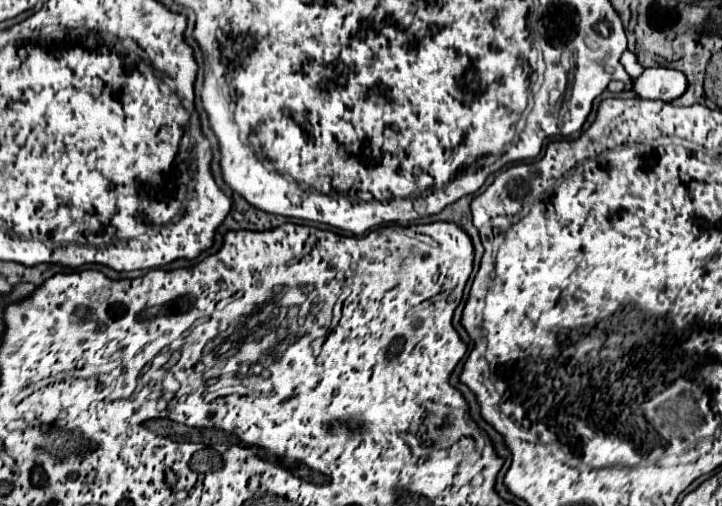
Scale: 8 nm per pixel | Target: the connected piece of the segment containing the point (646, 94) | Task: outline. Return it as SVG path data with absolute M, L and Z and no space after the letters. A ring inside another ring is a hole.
M647 68L639 78L635 78L633 90L641 98L665 100L673 82L675 82L675 98L679 98L687 90L687 78L683 72L671 68Z

